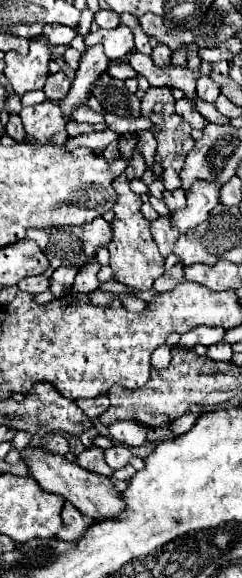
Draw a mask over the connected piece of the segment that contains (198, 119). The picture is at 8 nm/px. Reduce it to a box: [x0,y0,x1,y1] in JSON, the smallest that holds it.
[175,99,209,129]

